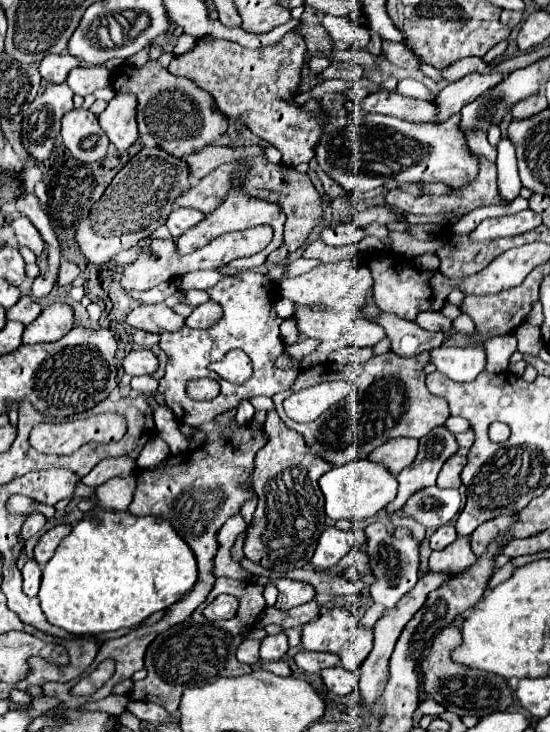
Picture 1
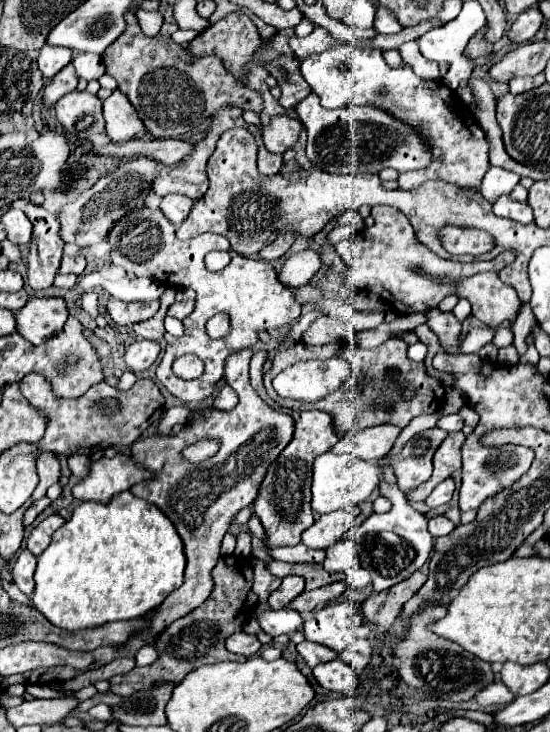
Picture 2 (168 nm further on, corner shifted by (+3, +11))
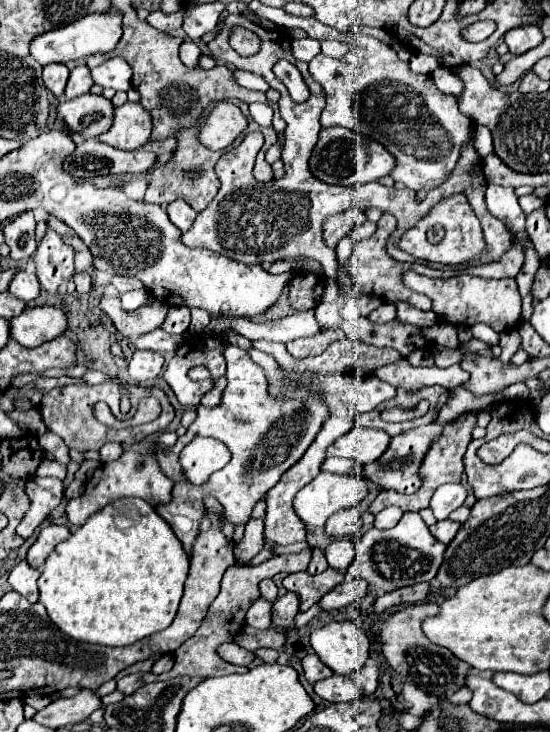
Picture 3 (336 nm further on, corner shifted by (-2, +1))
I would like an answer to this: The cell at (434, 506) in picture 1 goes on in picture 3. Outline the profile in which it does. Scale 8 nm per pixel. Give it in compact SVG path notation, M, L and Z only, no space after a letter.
M443 485L431 497L429 507L431 507L435 519L443 521L443 519L449 517L451 511L455 511L457 507L463 505L465 497L467 497L467 489L463 485Z

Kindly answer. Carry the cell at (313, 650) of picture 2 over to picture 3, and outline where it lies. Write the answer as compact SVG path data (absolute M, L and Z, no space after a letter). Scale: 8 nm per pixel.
M307 655L303 657L303 671L305 671L305 679L309 683L317 683L321 679L327 679L333 675L333 671L321 663L321 659L317 659L317 655Z

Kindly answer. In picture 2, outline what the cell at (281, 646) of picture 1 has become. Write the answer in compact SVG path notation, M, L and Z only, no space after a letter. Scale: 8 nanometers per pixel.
M280 609L280 611L258 611L254 613L264 633L278 637L278 635L290 635L302 625L302 617L298 611L292 609Z

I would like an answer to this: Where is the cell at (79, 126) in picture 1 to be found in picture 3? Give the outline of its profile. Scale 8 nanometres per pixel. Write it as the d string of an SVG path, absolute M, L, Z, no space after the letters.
M85 93L75 99L65 99L57 107L57 117L83 137L97 137L111 127L113 103L103 95Z

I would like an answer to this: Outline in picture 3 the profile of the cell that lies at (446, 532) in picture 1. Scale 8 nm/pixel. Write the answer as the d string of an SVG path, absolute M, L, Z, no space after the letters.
M451 519L437 521L435 525L429 527L429 531L433 533L433 537L435 537L437 541L441 541L441 543L449 543L449 541L455 537L457 529L459 529L459 523L455 523L455 521L451 521Z

